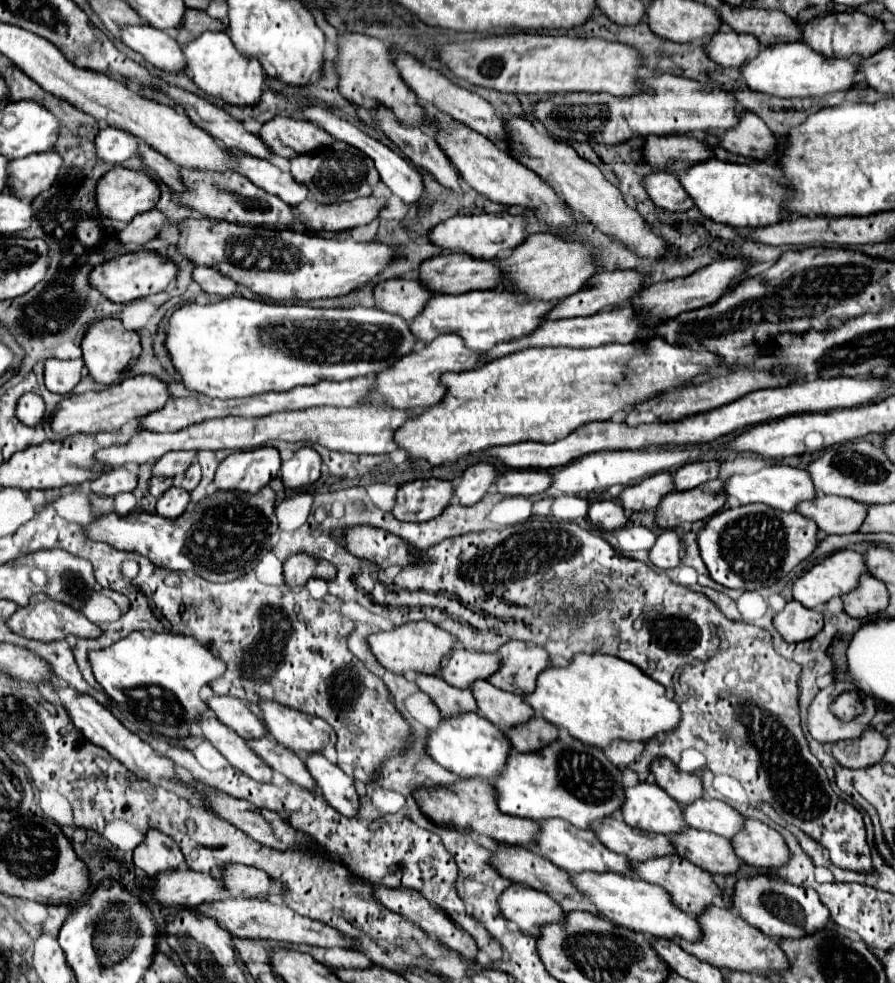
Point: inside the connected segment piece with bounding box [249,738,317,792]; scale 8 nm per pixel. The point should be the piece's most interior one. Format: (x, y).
(282, 760)

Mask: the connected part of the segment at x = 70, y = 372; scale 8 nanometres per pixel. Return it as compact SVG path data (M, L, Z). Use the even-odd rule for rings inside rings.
M49 358L45 362L45 386L55 394L69 394L81 380L83 360L57 360Z

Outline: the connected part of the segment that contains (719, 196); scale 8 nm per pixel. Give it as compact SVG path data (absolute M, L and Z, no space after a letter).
M709 158L689 166L687 172L679 176L679 182L693 200L695 208L713 222L721 222L733 228L757 228L775 224L787 216L783 204L789 198L789 190L781 188L781 184L777 184L773 178L757 174L745 164L731 164L719 158Z

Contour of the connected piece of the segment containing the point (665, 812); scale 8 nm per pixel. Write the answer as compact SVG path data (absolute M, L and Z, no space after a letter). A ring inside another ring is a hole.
M649 782L625 788L621 816L633 828L663 836L675 836L687 828L679 802L675 802L657 784Z

